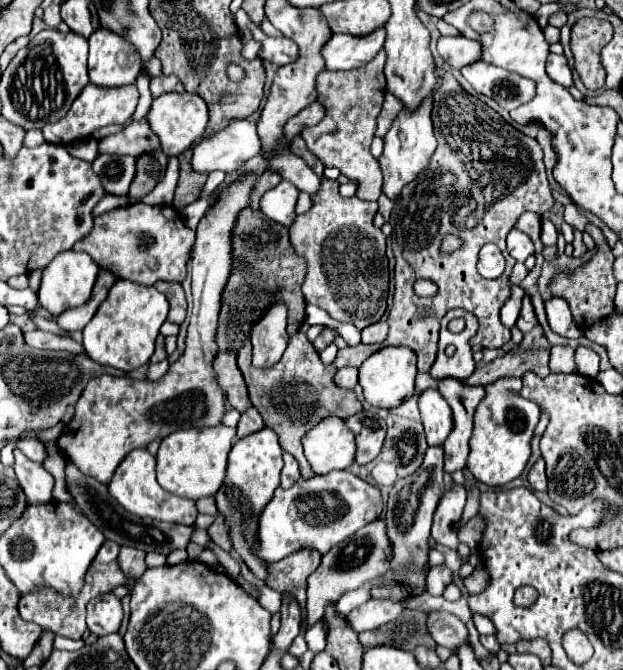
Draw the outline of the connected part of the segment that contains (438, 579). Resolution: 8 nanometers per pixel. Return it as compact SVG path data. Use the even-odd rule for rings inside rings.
M445 565L431 567L431 571L427 575L427 593L441 595L449 583L451 583L451 571Z

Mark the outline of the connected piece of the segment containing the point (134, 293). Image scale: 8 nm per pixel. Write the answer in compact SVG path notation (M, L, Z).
M117 279L111 287L107 299L101 303L93 319L83 329L83 347L87 355L99 365L109 365L121 369L125 373L147 365L153 351L155 339L159 335L159 327L165 323L169 311L169 303L163 293L155 287L137 285L133 281Z

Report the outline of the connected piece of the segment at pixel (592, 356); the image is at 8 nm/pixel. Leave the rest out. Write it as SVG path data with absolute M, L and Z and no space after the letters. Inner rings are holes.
M579 345L575 349L575 363L577 363L577 371L585 377L595 377L599 371L599 355L585 345Z

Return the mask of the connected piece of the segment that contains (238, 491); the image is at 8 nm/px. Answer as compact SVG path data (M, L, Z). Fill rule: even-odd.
M263 427L261 431L255 431L253 435L247 435L245 439L235 441L229 453L227 477L215 495L217 509L225 515L231 527L233 549L241 555L241 559L249 565L249 569L259 579L267 577L267 565L251 553L251 545L255 543L255 535L257 535L257 517L261 509L271 501L273 491L279 485L279 473L283 467L281 455L283 451L281 451L281 445L277 443L277 435L275 431L269 431L269 427Z

